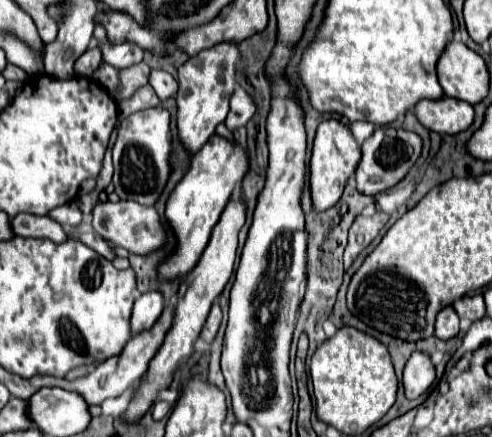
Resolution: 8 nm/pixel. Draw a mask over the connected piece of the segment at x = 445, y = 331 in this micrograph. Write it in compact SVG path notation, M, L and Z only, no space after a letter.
M451 305L443 307L437 313L437 321L435 321L435 335L443 341L455 337L459 333L459 315L455 313L455 309Z

